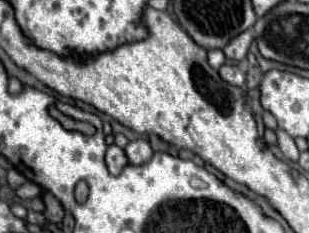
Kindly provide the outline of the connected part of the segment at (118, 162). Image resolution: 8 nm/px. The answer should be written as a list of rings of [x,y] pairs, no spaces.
[[[114,144],[108,146],[108,152],[106,152],[106,166],[108,166],[108,172],[110,172],[112,176],[118,176],[126,164],[128,164],[128,160],[126,160],[124,150],[118,148],[118,146],[114,146]]]

